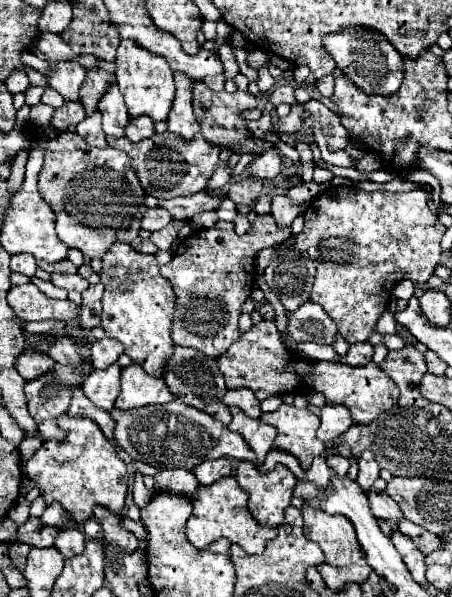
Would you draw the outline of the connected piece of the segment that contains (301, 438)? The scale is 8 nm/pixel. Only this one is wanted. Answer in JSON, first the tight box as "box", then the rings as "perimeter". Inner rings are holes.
{"box":[263,404,325,470],"perimeter":[[[281,404],[277,412],[263,414],[263,420],[279,430],[279,450],[295,456],[303,470],[309,470],[313,458],[325,452],[323,442],[319,442],[315,434],[319,428],[319,416],[311,410]]]}

